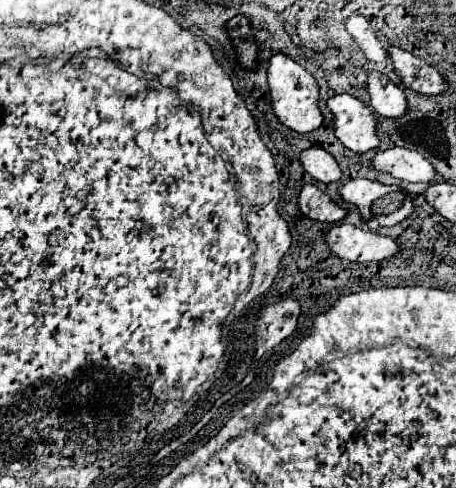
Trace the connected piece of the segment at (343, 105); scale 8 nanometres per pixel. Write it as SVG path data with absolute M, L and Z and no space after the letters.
M335 95L327 101L335 117L337 139L355 153L377 149L381 139L377 137L377 113L353 95Z

